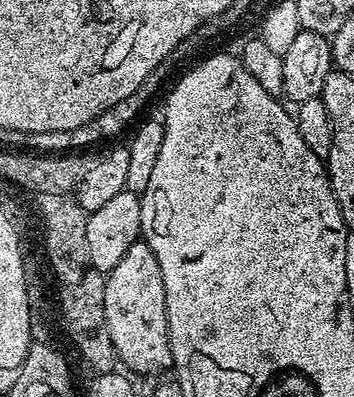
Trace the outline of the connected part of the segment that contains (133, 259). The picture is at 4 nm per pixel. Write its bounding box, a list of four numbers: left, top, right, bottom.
[103,240,173,374]

